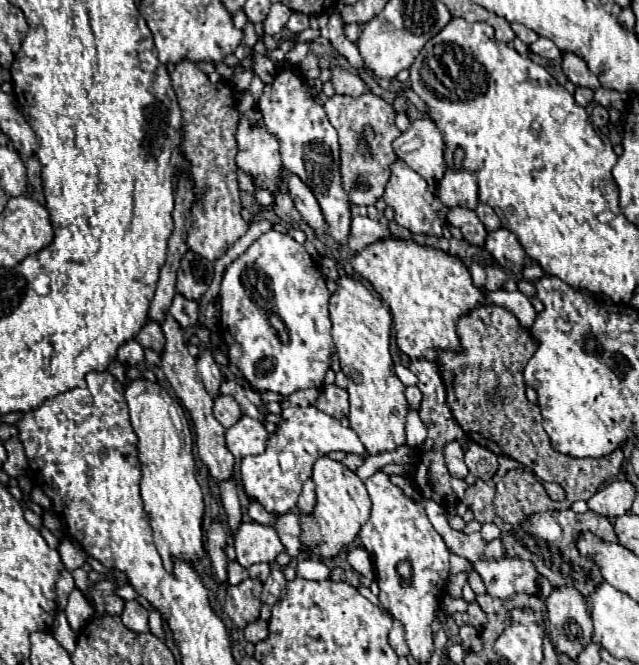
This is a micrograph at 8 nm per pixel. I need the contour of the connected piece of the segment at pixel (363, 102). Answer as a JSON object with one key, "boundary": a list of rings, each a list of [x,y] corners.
{"boundary":[[[372,92],[358,98],[334,94],[326,100],[324,110],[340,136],[340,172],[348,200],[360,206],[374,204],[378,198],[382,198],[384,186],[390,178],[390,162],[396,160],[392,140],[400,134],[400,130],[394,124],[392,106]]]}

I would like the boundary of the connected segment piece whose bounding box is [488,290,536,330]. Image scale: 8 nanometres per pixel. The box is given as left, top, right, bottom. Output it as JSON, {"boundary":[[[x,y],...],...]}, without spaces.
{"boundary":[[[500,290],[500,298],[488,298],[488,302],[498,304],[498,306],[506,306],[518,318],[518,322],[524,330],[532,328],[534,318],[536,318],[536,310],[532,308],[530,300],[522,292],[518,292],[518,290],[516,292]]]}

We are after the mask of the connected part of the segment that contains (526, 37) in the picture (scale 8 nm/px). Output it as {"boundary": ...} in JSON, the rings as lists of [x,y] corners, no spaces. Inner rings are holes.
{"boundary":[[[510,24],[512,26],[512,30],[514,30],[514,34],[524,42],[524,44],[532,44],[536,38],[538,38],[538,34],[534,34],[530,28],[526,28],[524,24]]]}

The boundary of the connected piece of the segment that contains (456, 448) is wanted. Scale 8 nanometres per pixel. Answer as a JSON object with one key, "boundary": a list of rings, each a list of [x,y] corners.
{"boundary":[[[456,440],[448,442],[446,448],[444,448],[444,458],[446,458],[446,466],[448,466],[448,470],[450,470],[452,476],[466,478],[468,468],[464,464],[464,450],[462,450],[460,442],[456,442]]]}

